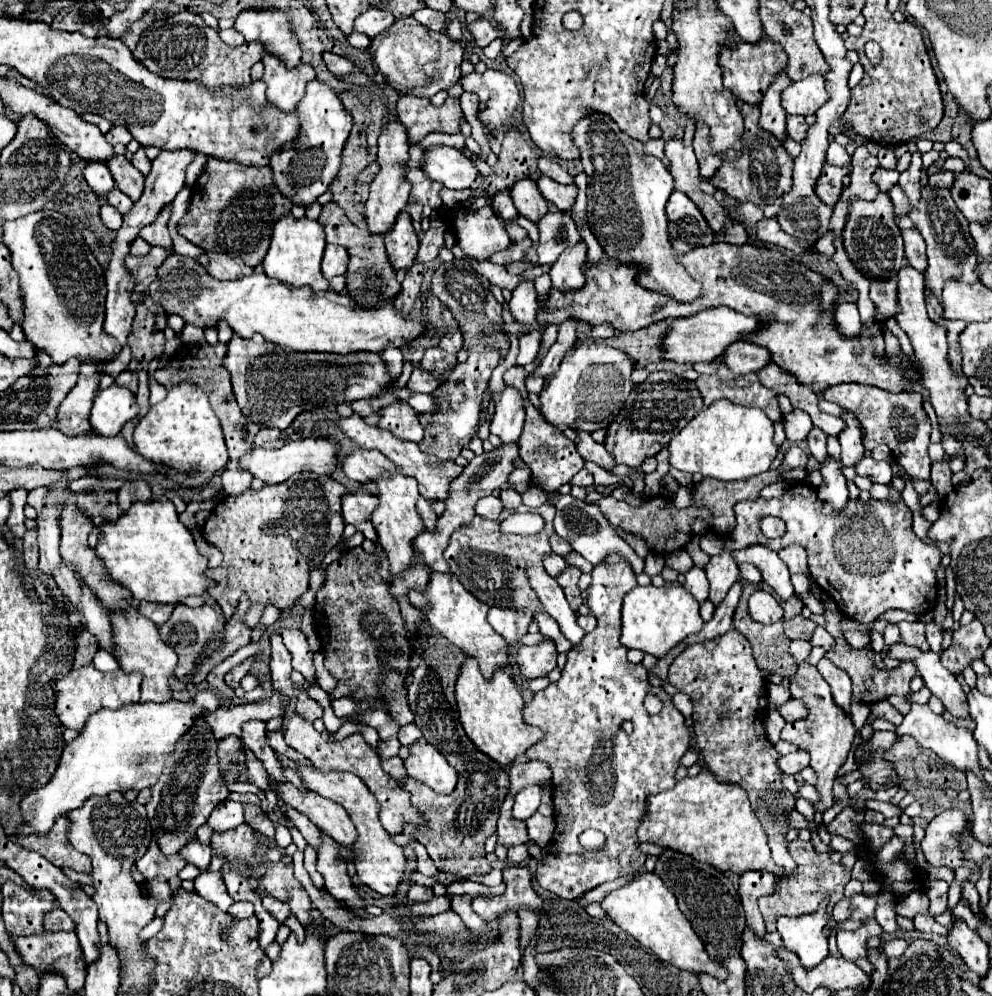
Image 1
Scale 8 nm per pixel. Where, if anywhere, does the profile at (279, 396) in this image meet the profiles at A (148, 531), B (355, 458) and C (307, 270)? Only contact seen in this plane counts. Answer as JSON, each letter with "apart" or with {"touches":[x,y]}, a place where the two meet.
{"A":"apart","B":"apart","C":"apart"}

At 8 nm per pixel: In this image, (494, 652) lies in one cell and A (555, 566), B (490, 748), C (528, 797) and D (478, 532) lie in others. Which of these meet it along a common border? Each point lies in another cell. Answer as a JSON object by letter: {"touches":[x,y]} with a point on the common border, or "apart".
{"A":"apart","B":{"touches":[479,667]},"C":"apart","D":{"touches":[467,589]}}

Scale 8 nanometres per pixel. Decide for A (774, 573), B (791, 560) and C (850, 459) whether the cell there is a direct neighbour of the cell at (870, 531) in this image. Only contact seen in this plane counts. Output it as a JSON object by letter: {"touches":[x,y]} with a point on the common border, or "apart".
{"A":{"touches":[750,546]},"B":{"touches":[803,549]},"C":"apart"}

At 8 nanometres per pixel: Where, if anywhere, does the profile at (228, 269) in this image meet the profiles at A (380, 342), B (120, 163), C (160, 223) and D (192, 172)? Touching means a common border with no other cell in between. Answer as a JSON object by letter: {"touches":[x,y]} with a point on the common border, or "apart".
{"A":{"touches":[226,279]},"B":"apart","C":"apart","D":"apart"}

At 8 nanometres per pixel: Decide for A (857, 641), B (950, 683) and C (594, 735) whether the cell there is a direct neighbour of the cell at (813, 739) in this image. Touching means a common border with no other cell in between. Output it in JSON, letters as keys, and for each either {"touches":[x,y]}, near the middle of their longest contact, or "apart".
{"A":"apart","B":"apart","C":"apart"}

